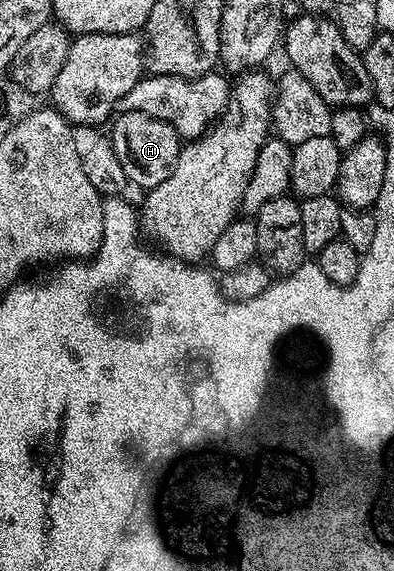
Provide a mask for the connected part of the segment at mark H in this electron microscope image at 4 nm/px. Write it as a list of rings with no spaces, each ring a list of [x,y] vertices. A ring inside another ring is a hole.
[[[139,111],[121,112],[113,123],[114,128],[108,132],[108,138],[112,149],[116,149],[116,161],[120,161],[120,165],[124,165],[127,180],[133,186],[135,183],[136,186],[142,187],[141,189],[160,185],[160,181],[164,181],[164,177],[168,177],[168,173],[172,173],[178,160],[178,154],[181,153],[184,146],[176,129],[172,129],[172,125],[168,125],[168,121],[148,117],[148,113]]]

